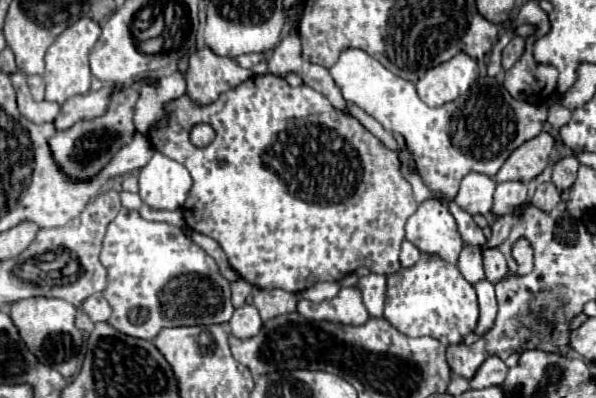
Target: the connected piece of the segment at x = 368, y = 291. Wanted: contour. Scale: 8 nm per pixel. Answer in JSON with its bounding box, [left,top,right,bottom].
[358,273,386,317]

